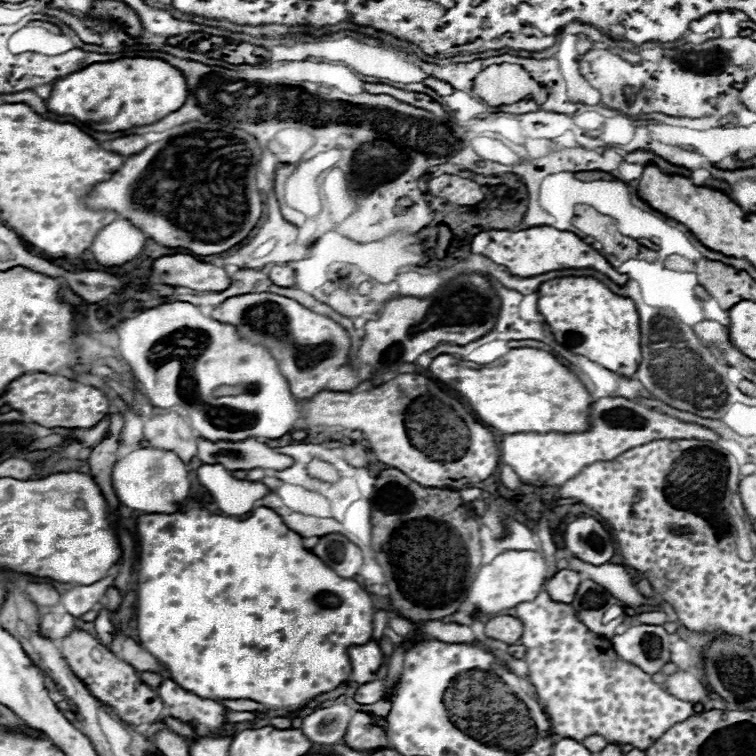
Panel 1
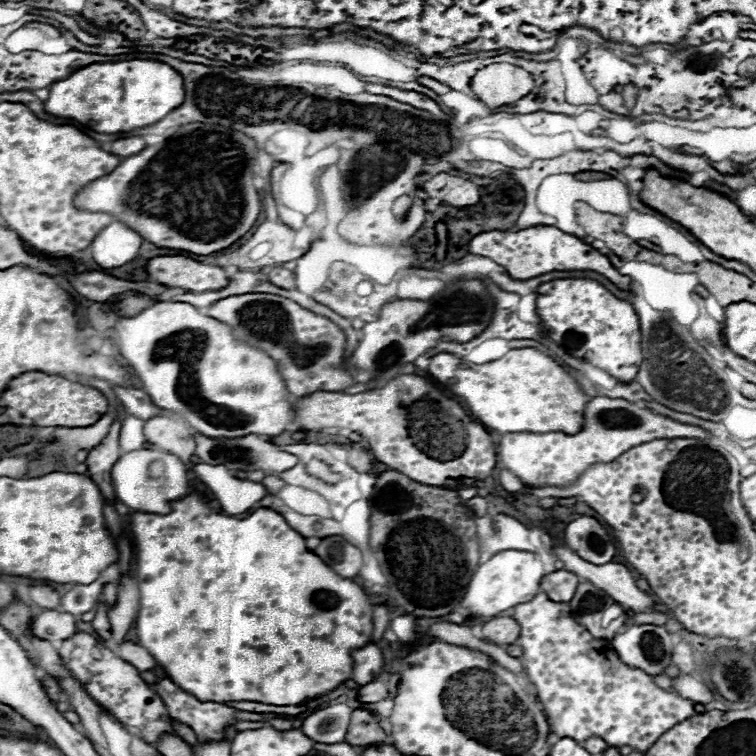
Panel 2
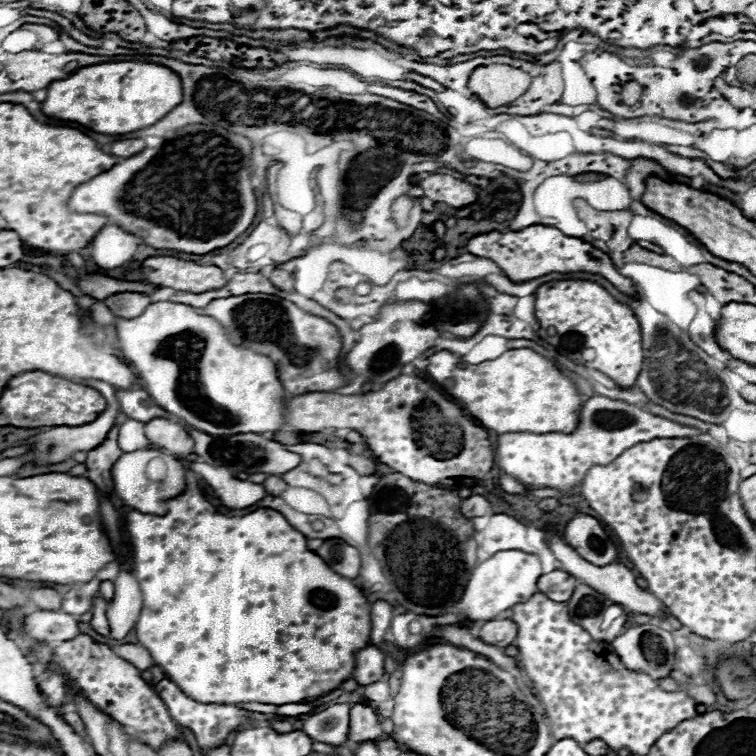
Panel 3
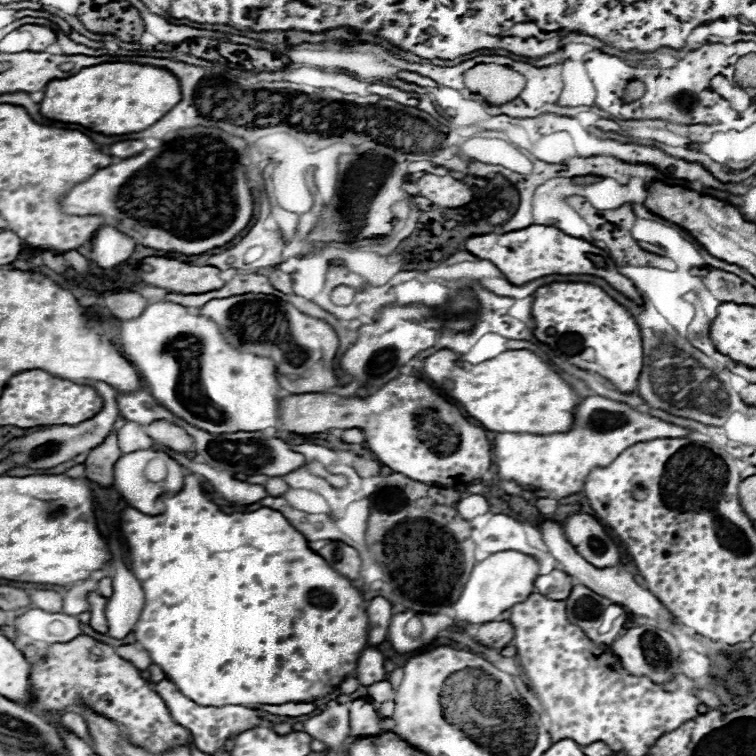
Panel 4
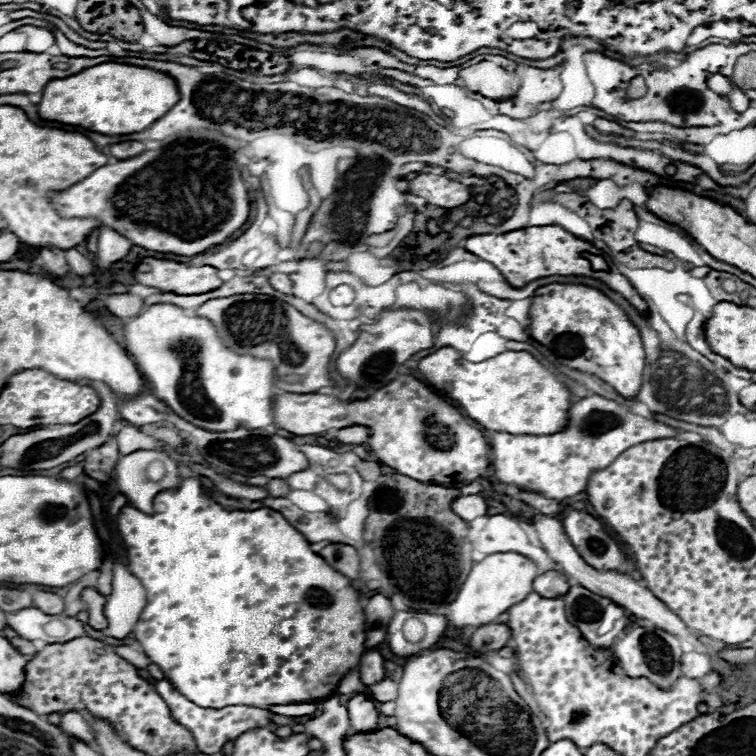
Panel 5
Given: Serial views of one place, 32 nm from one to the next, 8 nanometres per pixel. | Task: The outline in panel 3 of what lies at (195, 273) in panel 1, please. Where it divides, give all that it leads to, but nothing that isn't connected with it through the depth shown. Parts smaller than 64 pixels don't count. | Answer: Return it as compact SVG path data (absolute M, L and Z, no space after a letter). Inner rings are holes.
M152 256L142 262L142 276L148 284L174 288L180 292L208 292L226 284L222 270L216 266L200 266L190 260L172 256Z

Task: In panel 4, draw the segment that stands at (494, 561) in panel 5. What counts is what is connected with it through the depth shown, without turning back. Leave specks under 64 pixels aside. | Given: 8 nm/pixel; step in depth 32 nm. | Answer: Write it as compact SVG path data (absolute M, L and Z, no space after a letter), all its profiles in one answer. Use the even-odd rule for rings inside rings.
M498 552L488 556L486 560L474 564L468 582L464 584L464 590L456 604L452 604L452 618L456 626L466 624L486 624L496 620L498 614L512 608L518 602L524 602L534 592L534 580L538 578L540 566L534 558L520 554L520 552Z

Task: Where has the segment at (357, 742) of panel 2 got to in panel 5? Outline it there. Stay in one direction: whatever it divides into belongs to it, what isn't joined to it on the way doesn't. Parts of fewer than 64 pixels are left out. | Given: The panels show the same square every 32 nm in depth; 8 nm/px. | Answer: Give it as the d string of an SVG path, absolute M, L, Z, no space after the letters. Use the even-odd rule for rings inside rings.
M358 692L348 700L346 706L350 712L350 730L352 732L368 732L368 730L376 728L378 710L376 710L370 694Z

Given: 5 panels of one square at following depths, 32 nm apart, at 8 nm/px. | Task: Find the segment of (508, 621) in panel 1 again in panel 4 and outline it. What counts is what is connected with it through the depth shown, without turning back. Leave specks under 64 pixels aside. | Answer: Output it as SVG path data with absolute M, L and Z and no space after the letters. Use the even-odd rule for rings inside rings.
M488 622L478 628L474 634L474 642L486 648L504 648L514 638L514 628L510 622Z

